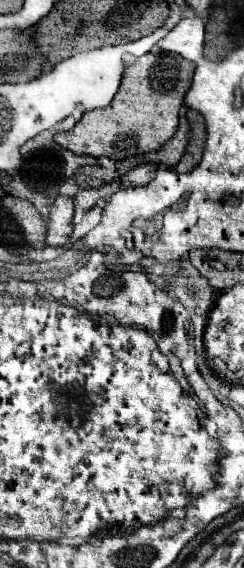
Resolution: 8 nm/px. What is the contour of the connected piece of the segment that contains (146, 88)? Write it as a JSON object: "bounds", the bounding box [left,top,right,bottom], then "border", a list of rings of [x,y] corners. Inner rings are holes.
{"bounds":[54,53,194,159],"border":[[[146,53],[142,57],[124,57],[126,71],[122,75],[120,89],[112,103],[102,109],[84,113],[84,117],[66,133],[54,135],[54,141],[76,153],[90,157],[126,159],[160,149],[178,127],[178,109],[184,103],[184,95],[190,89],[194,63],[172,53]]]}

